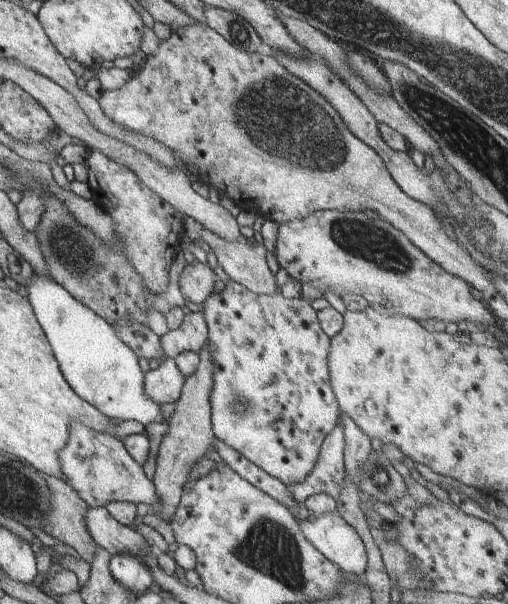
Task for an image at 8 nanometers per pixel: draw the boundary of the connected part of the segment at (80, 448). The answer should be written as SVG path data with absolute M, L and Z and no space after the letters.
M74 422L69 431L67 446L59 452L59 464L65 475L64 482L86 502L88 507L104 507L111 501L145 504L152 510L159 502L152 480L142 472L142 466L126 452L118 437L97 432L84 424Z

